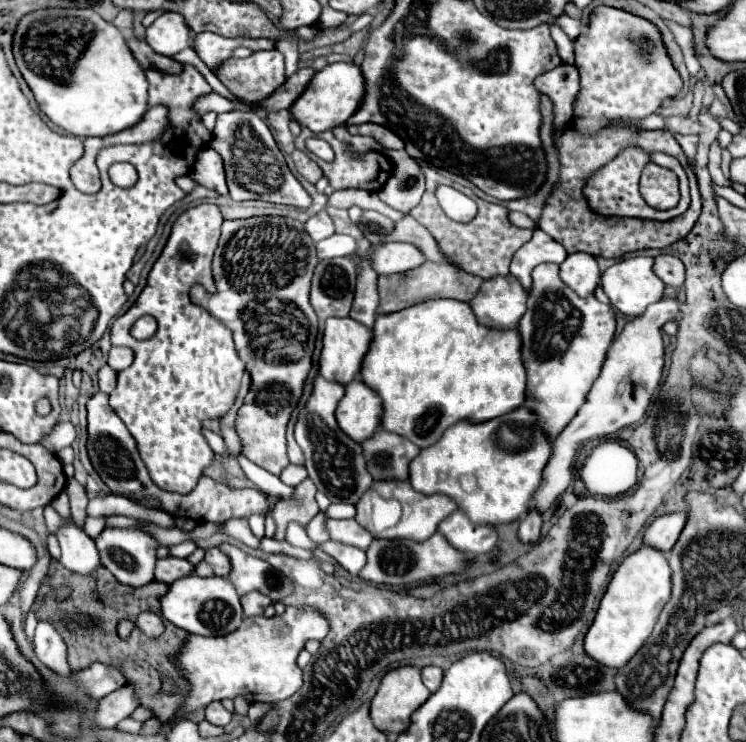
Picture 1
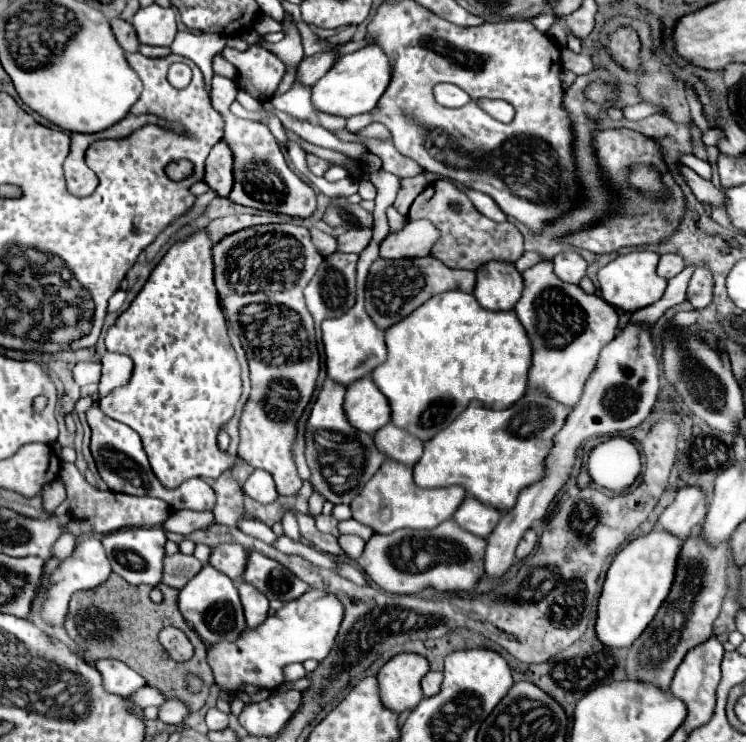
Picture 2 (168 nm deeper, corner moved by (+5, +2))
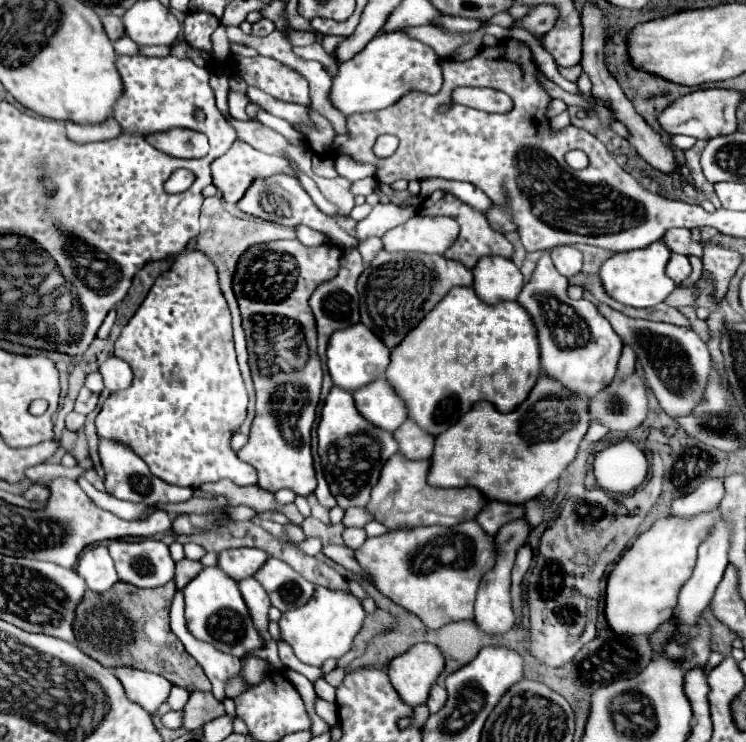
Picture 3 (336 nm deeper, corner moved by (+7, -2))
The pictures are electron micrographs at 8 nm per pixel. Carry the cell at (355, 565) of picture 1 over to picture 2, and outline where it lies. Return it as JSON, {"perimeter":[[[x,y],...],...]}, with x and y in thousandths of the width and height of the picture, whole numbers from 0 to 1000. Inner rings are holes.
{"perimeter":[[[469,720],[456,722],[456,725],[453,725],[453,733],[456,733],[458,744],[461,744],[469,755],[480,755],[483,747],[485,747],[485,741],[488,741],[488,728],[480,725],[480,722],[469,722]]]}

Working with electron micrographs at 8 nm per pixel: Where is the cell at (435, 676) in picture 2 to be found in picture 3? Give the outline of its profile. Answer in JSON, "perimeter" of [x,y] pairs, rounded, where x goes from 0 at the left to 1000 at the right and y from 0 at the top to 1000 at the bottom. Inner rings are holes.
{"perimeter":[[[584,922],[584,925],[576,930],[576,941],[574,941],[574,946],[571,946],[574,954],[576,954],[576,960],[587,960],[587,957],[598,949],[598,941],[601,941],[601,938],[598,938],[598,930]]]}

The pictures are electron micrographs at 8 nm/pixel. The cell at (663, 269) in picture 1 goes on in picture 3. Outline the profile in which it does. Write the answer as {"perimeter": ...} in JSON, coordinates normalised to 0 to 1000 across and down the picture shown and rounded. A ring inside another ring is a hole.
{"perimeter":[[[901,342],[901,345],[898,345],[898,353],[895,353],[895,358],[893,358],[893,369],[895,369],[906,383],[917,380],[917,377],[925,372],[925,367],[928,367],[928,358],[925,358],[925,353],[922,353],[922,345],[912,345],[912,342]]]}

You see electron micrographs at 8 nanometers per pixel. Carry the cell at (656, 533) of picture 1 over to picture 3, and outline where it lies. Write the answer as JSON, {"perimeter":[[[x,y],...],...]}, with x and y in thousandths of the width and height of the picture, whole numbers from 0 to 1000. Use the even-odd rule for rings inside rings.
{"perimeter":[[[949,642],[930,663],[906,671],[901,677],[901,693],[925,698],[941,690],[952,690],[962,685],[968,668],[971,668],[971,642]]]}

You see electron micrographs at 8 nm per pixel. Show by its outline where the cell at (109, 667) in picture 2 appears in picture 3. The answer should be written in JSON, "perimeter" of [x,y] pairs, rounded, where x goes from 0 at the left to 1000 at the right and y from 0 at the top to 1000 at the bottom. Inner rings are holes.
{"perimeter":[[[155,900],[155,911],[166,922],[172,941],[201,962],[206,962],[212,951],[220,949],[231,927],[231,919],[220,916],[220,911],[182,900]]]}

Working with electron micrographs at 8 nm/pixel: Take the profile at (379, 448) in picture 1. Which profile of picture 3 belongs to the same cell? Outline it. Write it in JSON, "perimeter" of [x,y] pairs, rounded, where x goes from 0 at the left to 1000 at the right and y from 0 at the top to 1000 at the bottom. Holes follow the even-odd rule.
{"perimeter":[[[544,566],[531,582],[528,582],[536,609],[547,615],[550,620],[568,620],[576,617],[582,609],[582,588],[574,588],[558,569]]]}

